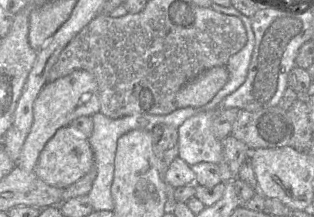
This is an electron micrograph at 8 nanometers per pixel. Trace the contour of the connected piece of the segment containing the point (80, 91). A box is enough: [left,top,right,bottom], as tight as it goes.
[16,70,100,172]

